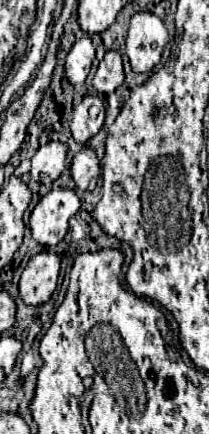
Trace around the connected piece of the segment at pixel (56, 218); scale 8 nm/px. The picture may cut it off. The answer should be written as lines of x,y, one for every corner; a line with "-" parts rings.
53,188
45,194
29,216
33,238
41,246
57,246
69,230
69,218
79,210
79,198
73,190

